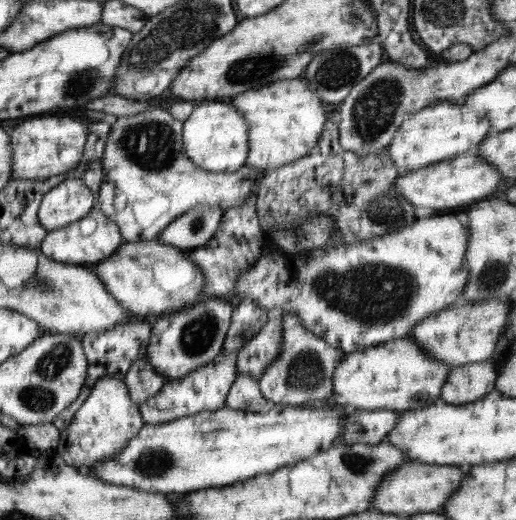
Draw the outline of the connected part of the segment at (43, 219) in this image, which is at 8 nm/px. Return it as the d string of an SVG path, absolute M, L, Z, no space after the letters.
M67 178L43 195L37 218L47 232L60 230L87 216L95 203L94 191L82 178Z

